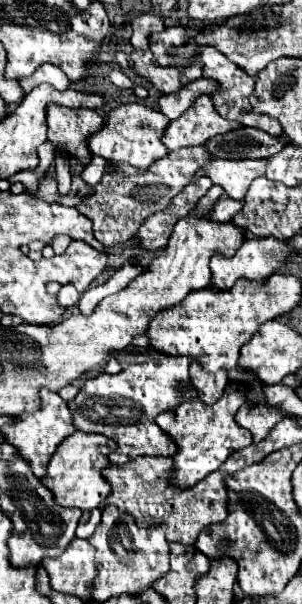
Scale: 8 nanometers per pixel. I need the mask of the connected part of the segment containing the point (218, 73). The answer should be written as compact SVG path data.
M202 47L198 49L198 53L194 55L194 59L202 61L204 65L204 77L210 77L210 79L216 79L220 83L220 89L216 93L212 93L212 101L218 109L218 113L226 119L232 119L232 121L238 121L242 125L248 125L248 127L258 127L258 129L276 129L276 125L280 125L276 119L268 117L268 115L258 115L254 113L250 101L248 101L248 95L254 91L254 77L250 77L242 67L234 65L226 55L222 55L216 47Z

